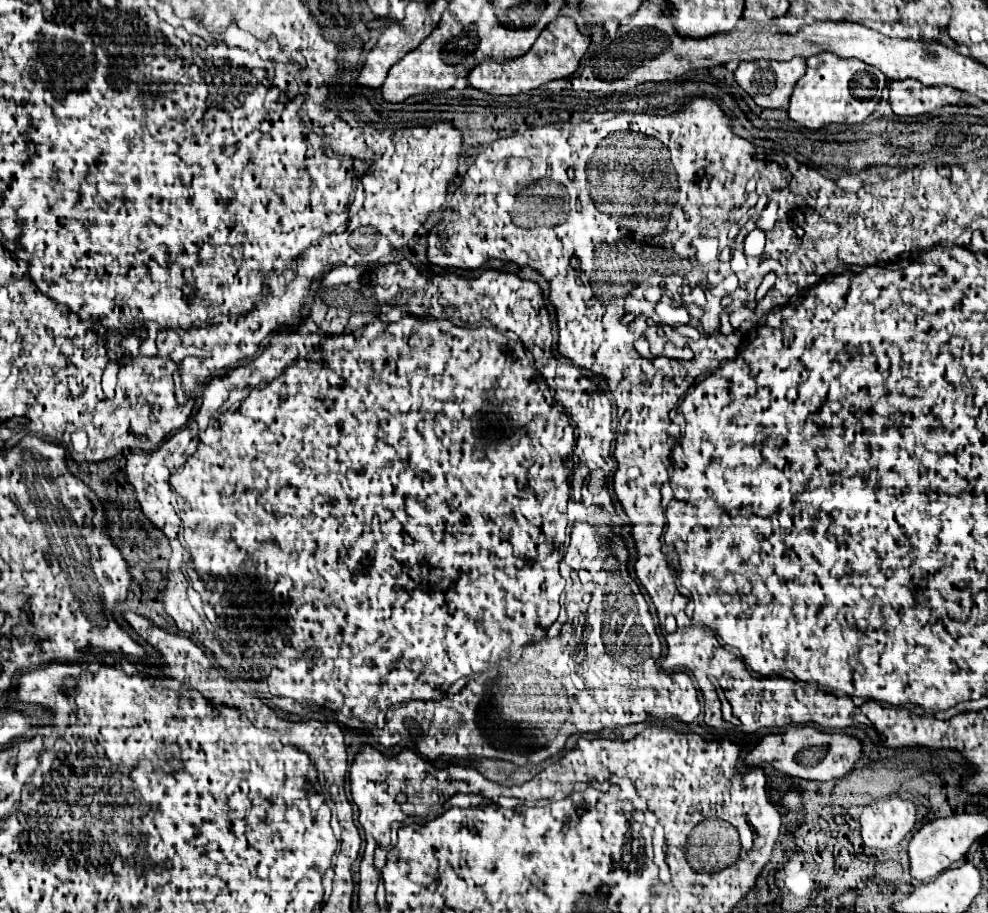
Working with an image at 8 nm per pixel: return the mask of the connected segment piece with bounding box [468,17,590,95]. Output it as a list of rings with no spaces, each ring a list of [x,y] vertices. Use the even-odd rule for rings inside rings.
[[[556,17],[552,23],[546,25],[546,29],[540,33],[540,37],[526,55],[504,65],[492,63],[490,59],[480,63],[470,71],[468,85],[490,95],[520,95],[532,89],[540,89],[544,83],[552,79],[570,77],[578,69],[578,63],[586,53],[588,45],[590,45],[590,37],[582,35],[570,17]]]

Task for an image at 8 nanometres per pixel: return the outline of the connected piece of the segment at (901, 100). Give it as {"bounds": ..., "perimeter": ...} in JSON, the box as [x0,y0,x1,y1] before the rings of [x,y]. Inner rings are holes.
{"bounds":[890,79,970,117],"perimeter":[[[898,79],[890,81],[890,105],[900,117],[914,117],[942,105],[970,105],[970,101],[952,87],[924,87],[916,79]]]}

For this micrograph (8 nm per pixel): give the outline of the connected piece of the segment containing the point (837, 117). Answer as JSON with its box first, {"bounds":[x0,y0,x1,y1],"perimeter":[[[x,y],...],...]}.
{"bounds":[788,52,888,129],"perimeter":[[[828,52],[814,55],[808,59],[808,71],[804,79],[800,79],[792,91],[788,117],[808,129],[824,129],[832,123],[862,123],[874,113],[886,85],[888,77],[884,73],[860,63],[858,59],[836,59],[836,55]]]}

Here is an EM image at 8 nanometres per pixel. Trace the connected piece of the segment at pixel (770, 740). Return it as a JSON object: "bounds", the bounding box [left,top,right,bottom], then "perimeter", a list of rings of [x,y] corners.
{"bounds":[744,727,862,781],"perimeter":[[[790,727],[784,733],[768,733],[760,739],[760,743],[746,755],[744,763],[748,767],[770,763],[776,771],[808,779],[808,781],[832,781],[840,779],[854,769],[854,763],[860,759],[862,745],[858,739],[840,735],[840,733],[822,733],[816,727]]]}

